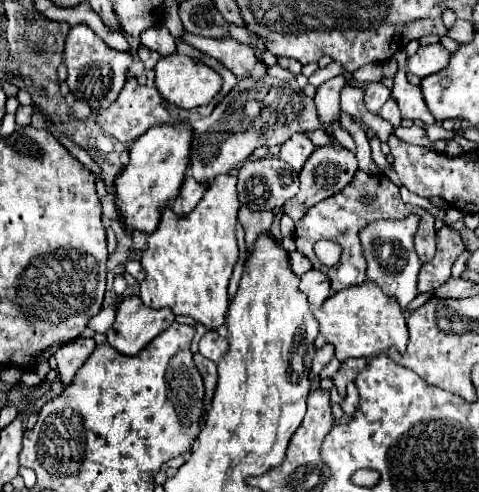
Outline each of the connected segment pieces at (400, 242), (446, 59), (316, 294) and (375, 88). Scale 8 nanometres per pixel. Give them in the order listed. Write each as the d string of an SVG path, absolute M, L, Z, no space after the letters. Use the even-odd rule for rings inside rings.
M410 215L402 221L374 221L360 233L360 241L368 261L368 281L380 285L380 289L386 295L394 297L402 309L406 309L410 301L418 295L416 285L422 261L414 251L416 227L418 227L418 215Z
M436 43L436 45L420 47L416 51L416 55L408 57L406 69L408 69L408 73L418 75L420 79L424 79L424 77L428 77L432 73L438 73L448 63L450 63L450 53L444 49L442 43Z
M308 271L300 277L300 291L308 297L310 307L320 307L330 297L330 281L320 271Z
M352 77L347 84L360 85L364 89L364 103L372 113L378 113L380 107L390 99L390 89L386 89L382 83L360 82Z

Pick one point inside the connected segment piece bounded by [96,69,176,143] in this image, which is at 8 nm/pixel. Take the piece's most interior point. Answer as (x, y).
(138, 107)

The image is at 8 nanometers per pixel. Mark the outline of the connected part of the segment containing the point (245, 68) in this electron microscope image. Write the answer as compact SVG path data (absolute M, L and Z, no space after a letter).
M184 31L180 41L196 47L204 55L214 57L226 69L230 69L238 79L244 79L244 77L262 79L266 75L266 65L256 59L254 49L244 43L238 43L236 39L228 37L228 39L216 41L216 39L206 39L206 37L192 37L192 33Z

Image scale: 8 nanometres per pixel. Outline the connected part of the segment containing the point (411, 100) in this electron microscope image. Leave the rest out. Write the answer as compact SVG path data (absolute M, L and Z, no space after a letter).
M400 67L398 73L394 75L394 87L392 87L392 97L396 99L398 107L400 107L400 113L404 119L420 119L424 121L426 125L432 125L436 123L436 119L432 117L432 113L428 111L424 99L422 99L422 93L420 93L420 87L414 87L408 83L406 79L406 71Z

